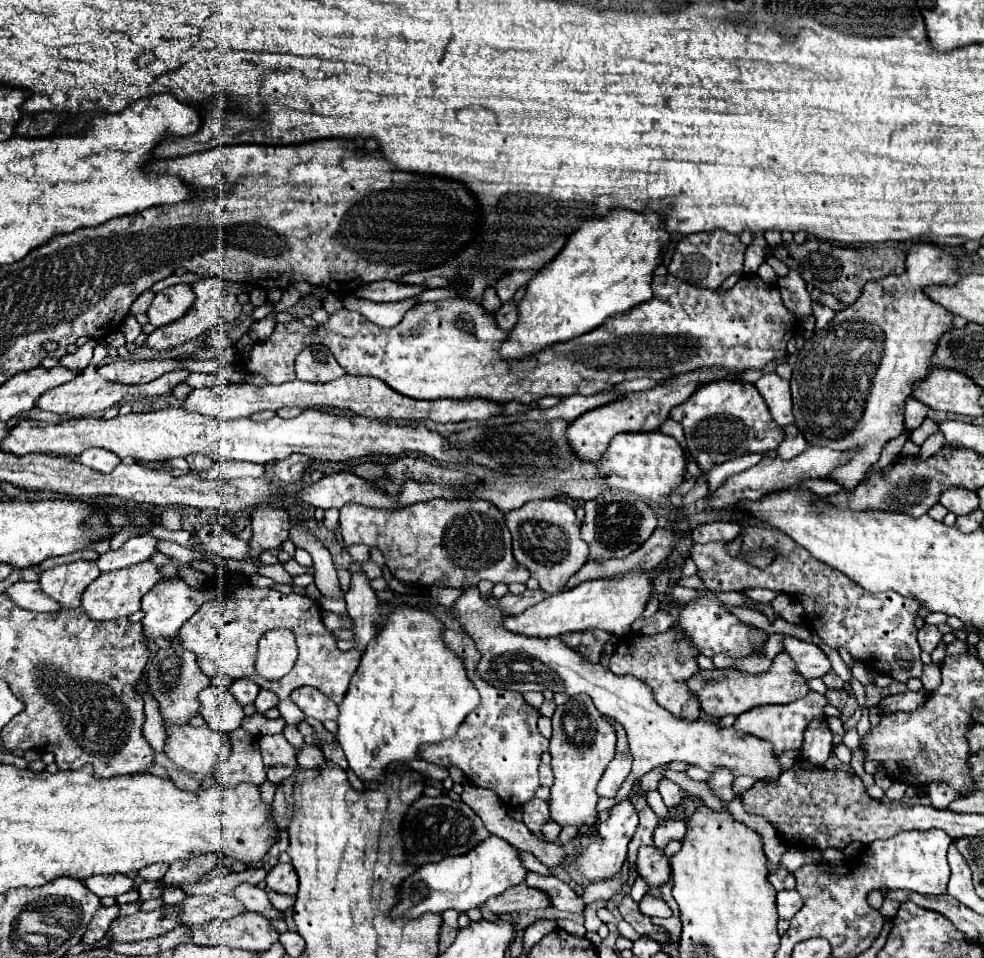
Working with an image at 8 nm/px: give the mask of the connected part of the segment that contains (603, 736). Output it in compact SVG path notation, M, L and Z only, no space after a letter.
M584 693L574 695L568 703L558 705L552 717L552 737L550 737L550 755L554 769L554 785L550 797L552 821L562 827L574 825L582 831L590 829L598 821L598 793L596 785L606 771L608 763L614 759L616 751L616 731L614 727L598 713L592 699Z

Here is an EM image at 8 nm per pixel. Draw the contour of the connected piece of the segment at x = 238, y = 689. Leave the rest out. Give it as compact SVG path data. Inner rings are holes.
M238 679L238 681L232 681L230 691L232 691L232 695L236 697L236 701L240 705L248 705L248 703L252 703L256 699L260 687L250 679Z

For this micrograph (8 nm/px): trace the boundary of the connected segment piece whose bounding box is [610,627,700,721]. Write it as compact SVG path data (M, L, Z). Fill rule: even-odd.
M670 627L662 635L638 635L628 633L618 639L614 657L610 659L610 671L616 675L632 675L640 681L646 681L648 687L652 687L654 699L658 705L662 705L666 711L672 711L674 717L696 721L700 717L700 705L698 699L686 689L686 677L694 675L698 671L696 665L696 649L690 649L686 641L678 641L678 633L674 633L674 627Z

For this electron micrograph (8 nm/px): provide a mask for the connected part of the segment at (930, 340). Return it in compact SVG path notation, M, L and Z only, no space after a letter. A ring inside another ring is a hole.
M918 243L906 257L906 273L866 283L862 297L854 305L838 311L834 319L820 333L814 333L798 351L790 385L796 425L806 441L810 445L826 445L832 449L862 445L862 457L854 457L850 465L842 465L842 469L834 473L834 481L842 483L846 491L854 489L864 479L870 465L878 461L884 443L904 433L904 401L910 397L912 385L928 375L930 351L934 351L938 337L952 329L952 315L942 305L930 301L922 289L924 285L952 285L954 281L958 281L956 261L930 243Z

